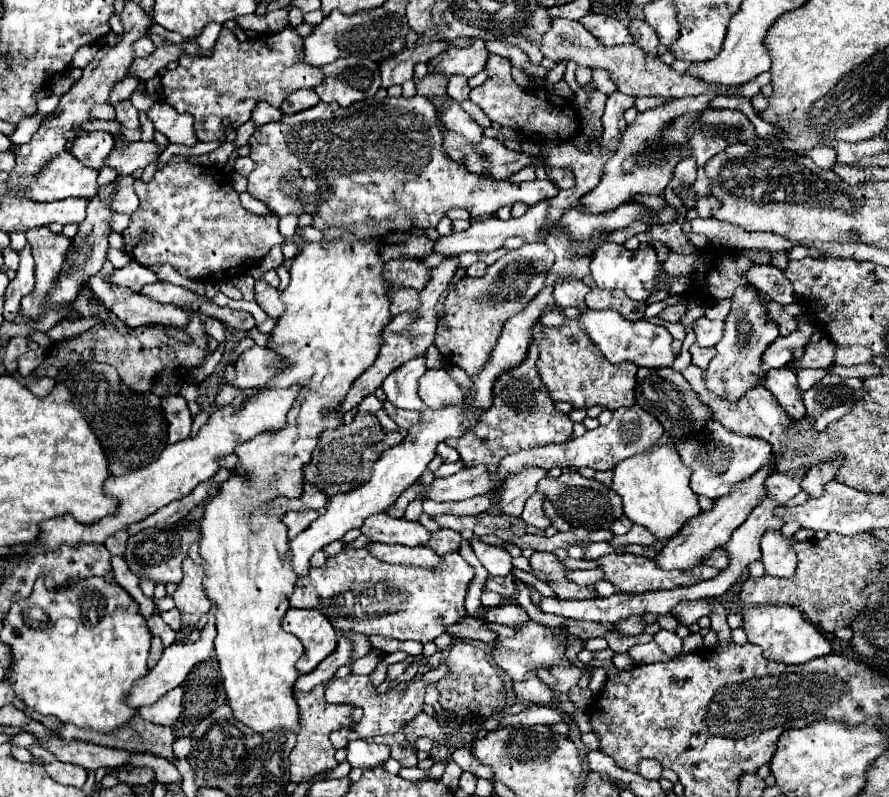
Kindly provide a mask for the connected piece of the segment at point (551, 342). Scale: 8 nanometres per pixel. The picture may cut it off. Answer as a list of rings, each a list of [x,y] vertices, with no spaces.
[[[569,319],[565,327],[543,327],[537,323],[533,327],[533,339],[539,347],[537,371],[547,387],[551,399],[567,401],[573,407],[591,407],[603,405],[609,411],[619,407],[631,407],[635,403],[636,373],[639,367],[635,363],[607,363],[603,355],[599,355],[591,337],[579,327],[579,319]]]

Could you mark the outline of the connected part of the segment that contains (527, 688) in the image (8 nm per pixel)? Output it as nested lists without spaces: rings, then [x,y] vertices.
[[[535,673],[527,675],[529,679],[523,679],[521,683],[513,683],[513,695],[521,701],[527,701],[527,703],[535,703],[535,705],[545,705],[545,703],[551,703],[551,697],[553,693],[547,689],[547,685],[543,685],[539,681],[539,677]]]

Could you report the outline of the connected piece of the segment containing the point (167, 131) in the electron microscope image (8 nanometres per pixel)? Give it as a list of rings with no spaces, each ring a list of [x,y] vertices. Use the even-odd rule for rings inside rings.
[[[157,101],[149,111],[149,119],[155,125],[155,131],[161,131],[171,143],[181,143],[193,147],[199,139],[195,139],[193,115],[177,113],[171,105]]]

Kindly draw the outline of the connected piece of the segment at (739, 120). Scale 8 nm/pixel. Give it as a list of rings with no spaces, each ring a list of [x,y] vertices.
[[[709,109],[705,111],[701,117],[679,117],[675,123],[671,123],[665,131],[665,141],[673,143],[673,145],[681,145],[685,141],[689,141],[691,151],[693,151],[693,159],[697,159],[697,167],[703,167],[713,155],[725,151],[729,145],[735,143],[735,139],[751,139],[755,137],[755,129],[751,125],[751,121],[741,113],[741,111],[731,111],[731,109]]]

